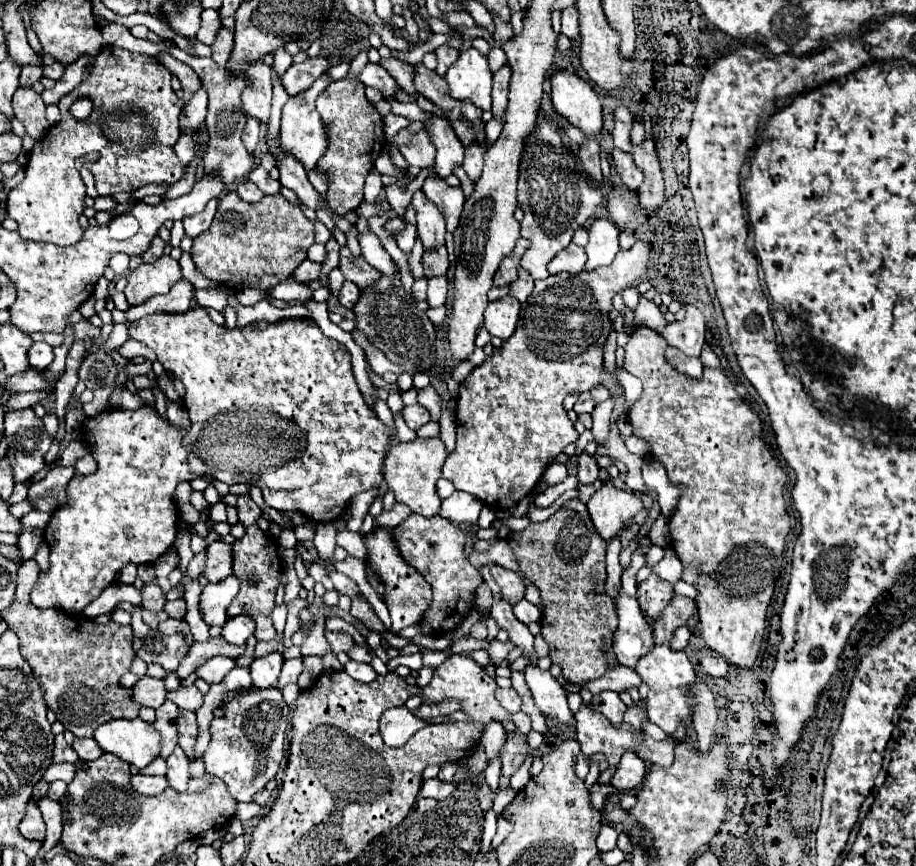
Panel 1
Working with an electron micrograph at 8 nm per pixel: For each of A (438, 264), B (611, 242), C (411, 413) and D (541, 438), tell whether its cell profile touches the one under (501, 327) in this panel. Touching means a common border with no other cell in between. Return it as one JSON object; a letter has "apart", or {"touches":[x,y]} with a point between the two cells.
{"A":"apart","B":"apart","C":"apart","D":{"touches":[516,324]}}

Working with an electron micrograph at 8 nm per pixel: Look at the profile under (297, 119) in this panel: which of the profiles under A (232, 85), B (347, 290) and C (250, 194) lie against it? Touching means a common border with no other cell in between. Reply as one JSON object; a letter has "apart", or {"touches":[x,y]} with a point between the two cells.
{"A":"apart","B":"apart","C":"apart"}

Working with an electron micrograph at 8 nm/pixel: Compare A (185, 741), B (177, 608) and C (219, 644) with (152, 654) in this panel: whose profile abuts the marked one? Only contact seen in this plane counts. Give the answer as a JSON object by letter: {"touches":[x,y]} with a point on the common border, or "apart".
{"A":"apart","B":"apart","C":{"touches":[182,658]}}

